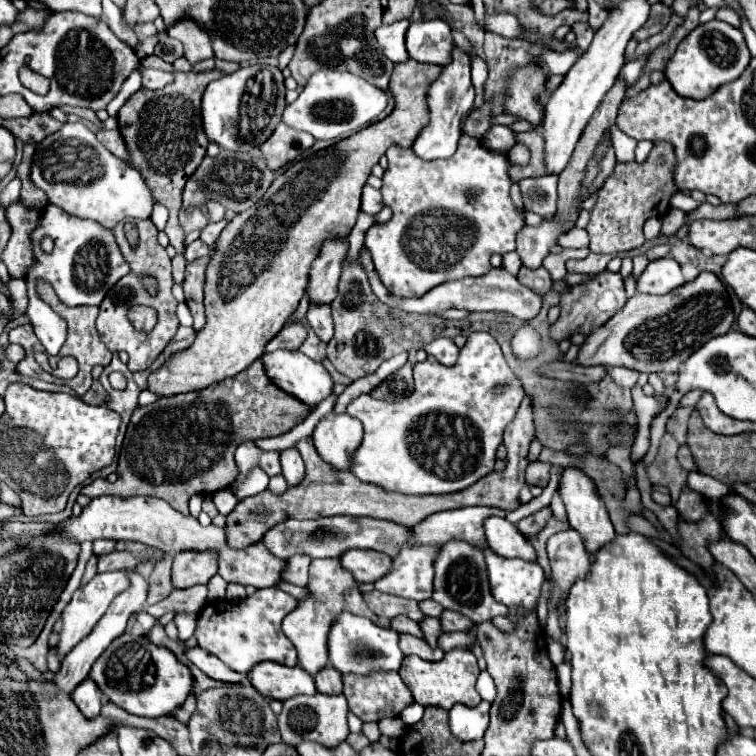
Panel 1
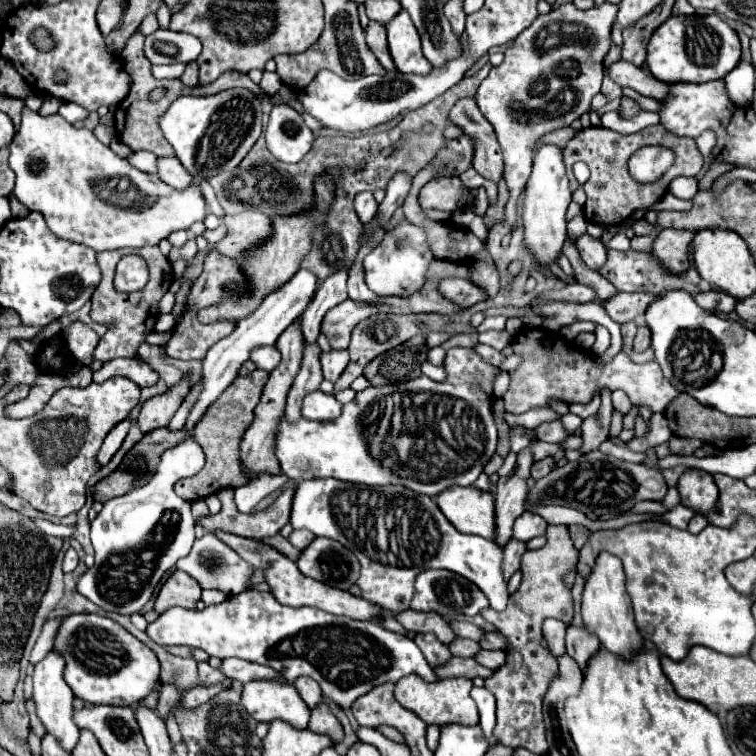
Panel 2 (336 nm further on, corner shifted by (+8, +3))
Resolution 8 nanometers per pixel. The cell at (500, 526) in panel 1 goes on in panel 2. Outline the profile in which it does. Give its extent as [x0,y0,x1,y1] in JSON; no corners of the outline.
[435,487,495,539]

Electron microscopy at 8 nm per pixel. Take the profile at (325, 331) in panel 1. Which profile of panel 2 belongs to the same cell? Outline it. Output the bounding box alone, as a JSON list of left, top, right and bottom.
[321,351,349,383]

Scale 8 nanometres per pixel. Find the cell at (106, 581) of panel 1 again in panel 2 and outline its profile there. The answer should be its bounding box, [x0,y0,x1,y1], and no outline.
[33,651,79,753]

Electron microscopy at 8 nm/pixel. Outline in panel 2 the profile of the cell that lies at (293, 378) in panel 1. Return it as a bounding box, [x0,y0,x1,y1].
[251,345,281,373]

